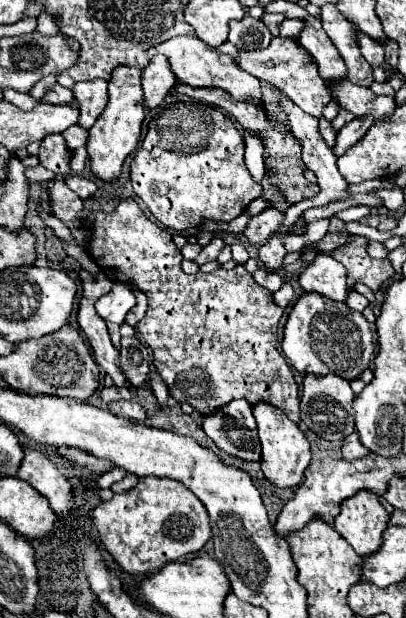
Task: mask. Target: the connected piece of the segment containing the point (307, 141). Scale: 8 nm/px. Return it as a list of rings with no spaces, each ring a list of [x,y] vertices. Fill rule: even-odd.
[[[287,96],[281,98],[281,108],[289,114],[289,126],[291,126],[291,132],[295,134],[295,138],[297,138],[297,140],[301,142],[301,146],[303,146],[303,162],[305,162],[305,166],[307,166],[311,172],[315,172],[315,176],[317,176],[317,184],[319,184],[321,192],[319,192],[315,198],[303,200],[303,202],[299,202],[299,204],[287,208],[287,210],[285,210],[283,224],[281,224],[271,236],[283,236],[285,232],[289,232],[291,224],[293,224],[293,222],[295,222],[305,210],[309,210],[309,208],[313,208],[313,206],[327,206],[327,204],[333,202],[333,200],[339,200],[339,198],[347,198],[347,196],[351,196],[351,194],[347,192],[347,186],[349,186],[349,184],[343,180],[343,176],[341,176],[339,170],[337,170],[337,158],[335,158],[333,150],[331,150],[331,148],[325,144],[325,140],[321,138],[317,118],[307,116],[307,112],[303,112],[299,106],[295,106]]]

